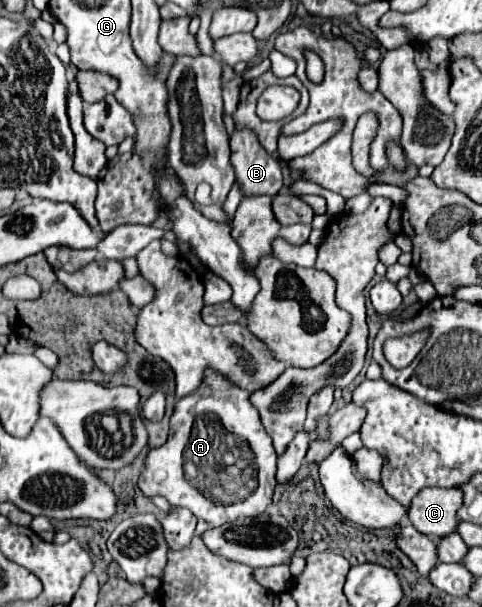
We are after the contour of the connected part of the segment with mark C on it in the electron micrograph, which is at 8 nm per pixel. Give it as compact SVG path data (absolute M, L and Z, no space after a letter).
M425 488L411 500L407 516L421 534L441 538L455 530L461 504L463 496L459 488Z

